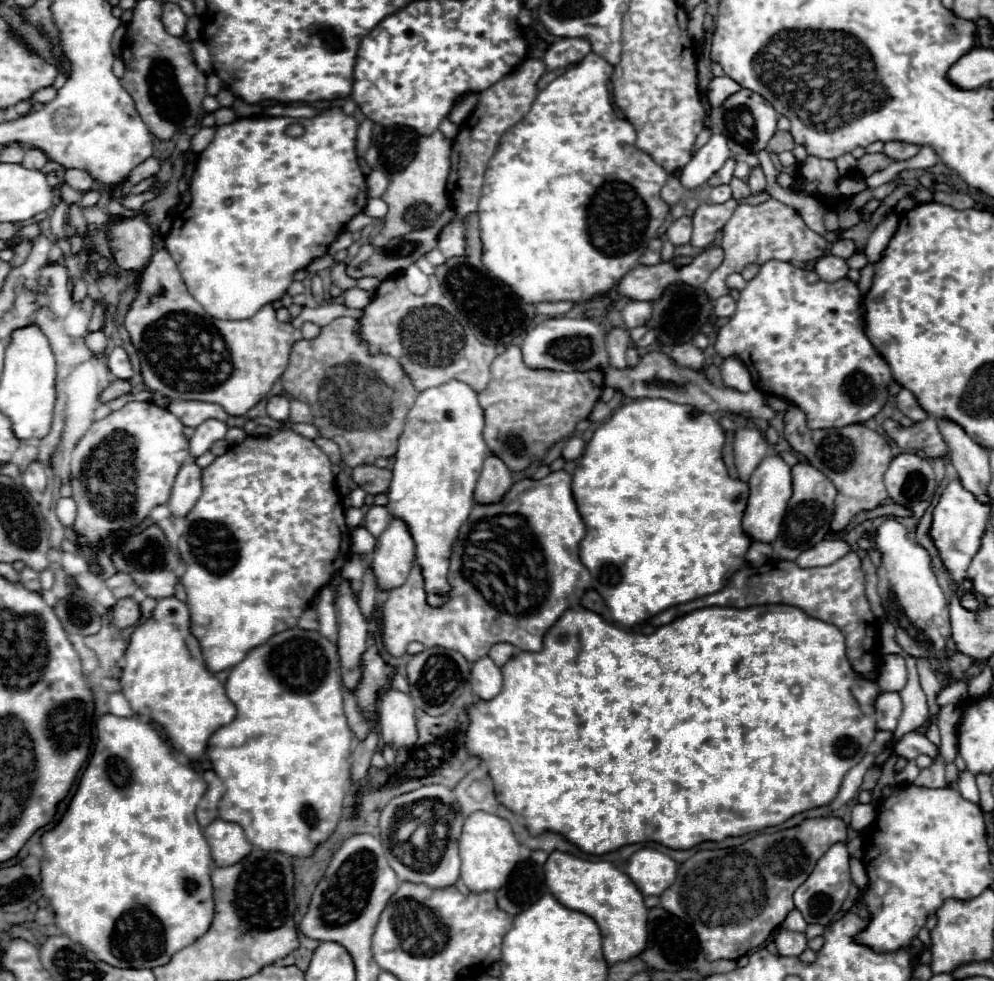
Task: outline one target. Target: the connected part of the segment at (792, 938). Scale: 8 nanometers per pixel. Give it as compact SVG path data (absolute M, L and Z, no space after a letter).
M778 931L774 937L776 949L780 955L798 957L806 949L806 935L804 933L792 933L792 931Z

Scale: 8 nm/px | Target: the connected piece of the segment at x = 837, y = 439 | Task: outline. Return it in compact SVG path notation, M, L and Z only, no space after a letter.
M790 405L784 411L784 437L790 443L792 449L806 449L806 455L810 455L810 465L820 469L838 489L836 501L834 501L834 517L830 523L830 529L834 533L840 533L846 529L846 525L860 513L870 511L882 505L888 499L882 473L888 469L892 461L890 447L882 435L876 431L864 427L864 425L848 425L840 429L808 429L804 413Z

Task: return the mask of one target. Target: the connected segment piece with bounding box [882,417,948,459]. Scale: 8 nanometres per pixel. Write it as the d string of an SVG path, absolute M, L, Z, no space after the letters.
M932 417L914 423L910 427L902 427L900 423L886 419L882 427L898 445L904 445L902 449L906 451L922 449L926 457L938 457L938 459L948 457L948 445L938 429L938 421Z

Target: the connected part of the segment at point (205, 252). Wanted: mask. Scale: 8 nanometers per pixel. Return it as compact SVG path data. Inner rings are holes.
M338 107L326 109L324 115L318 115L318 117L312 117L312 119L290 119L290 117L258 115L258 117L236 119L234 123L222 125L222 127L216 129L214 141L198 155L196 169L194 169L194 175L190 179L190 207L184 209L182 213L178 213L174 217L172 229L164 237L164 247L174 257L174 261L178 265L178 271L180 271L186 287L190 289L192 297L204 307L206 313L210 313L212 317L218 317L218 319L248 319L258 309L262 309L264 305L268 305L268 303L272 303L276 299L282 299L282 295L288 291L288 287L292 283L292 275L298 269L308 267L308 263L312 259L322 257L328 251L328 245L346 227L346 223L354 215L358 215L360 211L364 211L366 201L368 201L368 195L366 195L366 179L364 179L364 175L360 171L358 157L356 157L356 129L358 129L356 119L344 115L342 109L338 109ZM292 123L300 123L304 127L304 135L302 137L290 137L290 135L286 135L286 127L292 125Z

